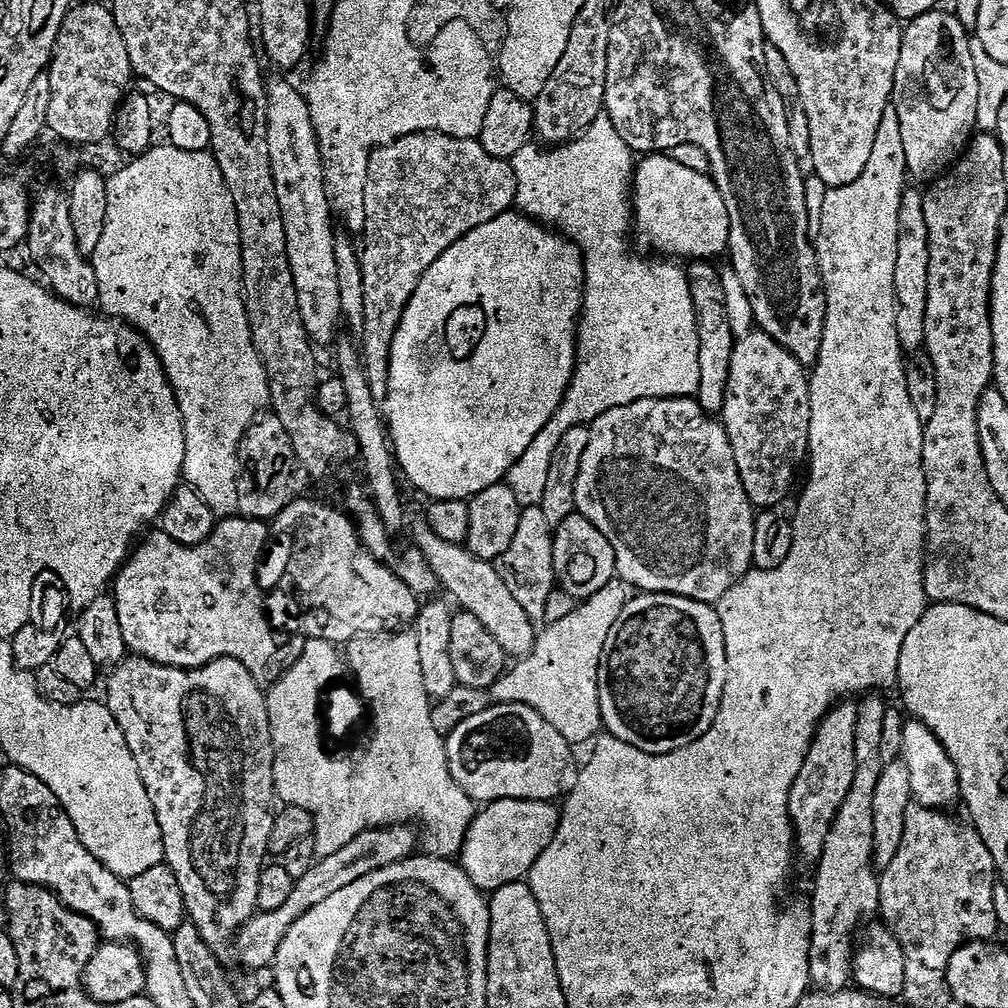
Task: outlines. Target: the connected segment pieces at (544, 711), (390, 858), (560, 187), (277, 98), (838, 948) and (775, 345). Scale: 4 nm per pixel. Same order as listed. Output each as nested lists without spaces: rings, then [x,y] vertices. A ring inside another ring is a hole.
[[[614,578],[606,586],[602,586],[602,590],[598,590],[598,594],[577,603],[572,612],[566,614],[566,618],[548,624],[545,632],[543,629],[537,635],[536,644],[531,652],[519,662],[513,663],[516,665],[513,668],[511,665],[506,674],[492,685],[491,699],[502,704],[530,706],[534,710],[538,710],[538,714],[542,714],[542,718],[546,718],[546,722],[550,722],[550,726],[554,726],[554,730],[558,730],[558,734],[562,734],[562,738],[566,738],[569,744],[579,746],[579,744],[586,743],[596,731],[601,731],[602,728],[600,699],[598,698],[598,670],[600,669],[602,650],[606,646],[606,638],[610,638],[610,629],[614,627],[614,622],[618,622],[618,614],[622,614],[629,599],[629,585],[619,578]]]
[[[394,824],[386,828],[372,828],[369,832],[358,834],[354,842],[346,842],[338,854],[321,856],[315,864],[310,866],[310,870],[302,878],[298,878],[290,890],[290,898],[286,898],[286,903],[278,906],[278,910],[273,912],[260,912],[247,920],[244,927],[236,934],[234,949],[240,955],[240,960],[248,968],[264,968],[273,963],[276,959],[278,946],[282,944],[282,938],[314,906],[326,902],[330,894],[338,894],[345,886],[350,886],[358,882],[358,878],[366,878],[366,874],[374,874],[374,870],[382,870],[386,866],[394,866],[398,862],[408,859],[418,846],[418,834],[409,824]]]
[[[601,114],[588,127],[586,134],[563,146],[544,151],[548,152],[539,152],[535,146],[529,146],[511,157],[512,172],[516,175],[514,204],[523,215],[563,234],[576,246],[584,261],[584,302],[578,321],[576,361],[568,393],[554,418],[550,418],[550,422],[534,438],[526,453],[511,467],[504,479],[521,509],[539,507],[552,456],[560,438],[568,430],[591,425],[602,414],[618,406],[630,406],[630,402],[674,400],[677,396],[692,398],[699,390],[698,330],[685,269],[676,265],[679,263],[665,262],[663,259],[639,260],[628,249],[628,232],[630,236],[634,228],[632,149],[622,142],[610,117]]]
[[[269,79],[266,87],[270,166],[286,230],[286,254],[294,274],[294,286],[298,290],[302,326],[306,326],[306,334],[313,345],[331,345],[337,339],[336,327],[342,324],[338,264],[334,258],[337,235],[332,232],[334,213],[328,203],[328,185],[324,183],[324,163],[320,157],[312,115],[305,93],[292,88],[290,81]]]
[[[868,694],[861,699],[865,699],[864,701],[859,701],[858,726],[854,734],[856,769],[853,782],[850,792],[846,794],[846,800],[842,802],[834,822],[830,826],[830,834],[826,834],[826,844],[815,865],[815,868],[817,867],[816,885],[812,888],[812,904],[810,903],[812,926],[810,978],[824,990],[839,990],[849,987],[852,980],[852,954],[858,940],[858,933],[865,923],[864,916],[875,917],[880,910],[880,878],[872,863],[872,851],[874,850],[874,786],[878,786],[878,778],[885,766],[879,758],[879,750],[886,704],[876,696],[879,695]]]
[[[751,330],[735,341],[733,357],[730,358],[728,389],[725,390],[725,404],[722,423],[728,431],[730,446],[734,450],[734,462],[742,478],[742,486],[750,498],[753,509],[772,510],[788,496],[796,471],[801,471],[808,454],[808,435],[810,434],[810,390],[809,373],[805,365],[790,354],[774,338],[759,330]]]

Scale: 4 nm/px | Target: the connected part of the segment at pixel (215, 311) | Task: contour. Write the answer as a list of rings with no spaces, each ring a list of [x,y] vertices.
[[[164,142],[162,146],[153,146],[148,149],[147,152],[143,152],[140,156],[129,159],[128,165],[125,168],[117,170],[113,176],[107,177],[108,189],[106,190],[106,222],[104,223],[104,229],[102,230],[102,242],[98,242],[98,250],[94,250],[94,254],[90,258],[92,265],[94,266],[94,274],[98,278],[98,294],[100,295],[98,304],[102,309],[104,307],[103,315],[111,318],[117,322],[123,322],[130,328],[136,329],[145,340],[148,341],[148,346],[155,350],[157,358],[160,359],[160,365],[164,367],[164,373],[168,376],[168,384],[172,388],[173,394],[176,395],[176,406],[180,411],[180,417],[184,423],[184,474],[182,477],[183,483],[187,487],[195,490],[200,496],[202,502],[210,508],[210,510],[216,515],[217,518],[224,518],[224,516],[237,515],[236,507],[238,506],[238,490],[236,489],[236,475],[238,474],[238,462],[236,461],[236,451],[238,446],[242,442],[244,437],[244,431],[250,426],[250,422],[254,417],[262,411],[265,411],[266,405],[269,403],[268,398],[268,379],[266,378],[266,370],[262,366],[262,362],[258,358],[258,354],[254,350],[252,345],[252,338],[248,335],[248,315],[244,309],[244,294],[242,291],[242,269],[240,266],[240,230],[236,226],[236,213],[232,207],[232,200],[228,197],[228,188],[224,185],[224,179],[222,178],[222,172],[218,166],[218,162],[212,157],[211,151],[206,152],[187,152],[186,150],[178,150],[173,144]]]

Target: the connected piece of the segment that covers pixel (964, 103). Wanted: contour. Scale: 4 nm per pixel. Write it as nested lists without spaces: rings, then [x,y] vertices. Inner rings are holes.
[[[954,14],[920,16],[912,25],[904,28],[902,58],[898,58],[891,107],[894,109],[894,119],[900,123],[906,166],[913,181],[932,182],[943,176],[964,155],[974,135],[979,98],[974,58],[970,54],[971,45],[969,29],[964,28]]]

